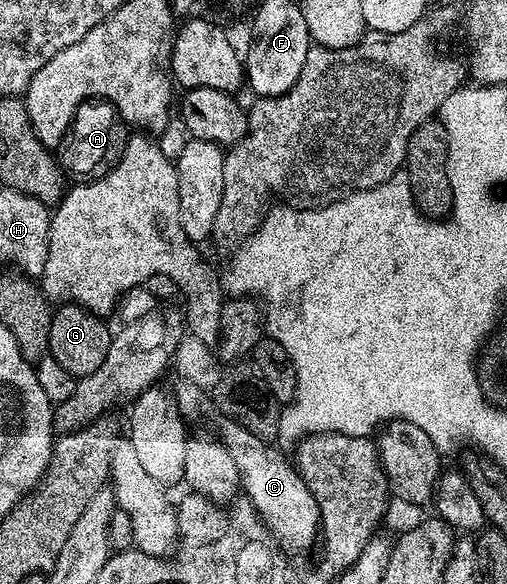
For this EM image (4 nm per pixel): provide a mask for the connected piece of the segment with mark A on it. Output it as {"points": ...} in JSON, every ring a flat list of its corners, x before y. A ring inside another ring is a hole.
{"points":[[92,99,81,104,72,118,66,137,60,145,60,163,63,173,70,172,74,178,99,180,122,156,128,139,128,125,108,100],[127,131,127,132,126,132],[62,152,62,156,61,156]]}

